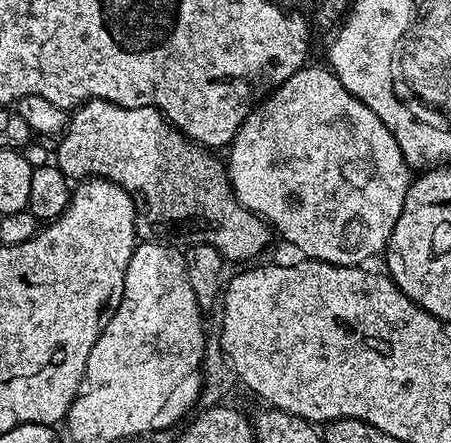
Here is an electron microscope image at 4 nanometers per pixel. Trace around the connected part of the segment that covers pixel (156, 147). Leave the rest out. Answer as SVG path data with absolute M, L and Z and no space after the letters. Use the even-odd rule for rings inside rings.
M91 98L75 107L67 119L63 134L59 135L54 165L70 180L105 178L118 184L132 198L136 206L136 237L146 242L166 242L177 248L210 244L218 248L229 263L248 264L268 246L274 231L263 218L250 212L236 199L228 168L205 148L185 136L164 117L163 110L154 106L126 108L101 98Z

